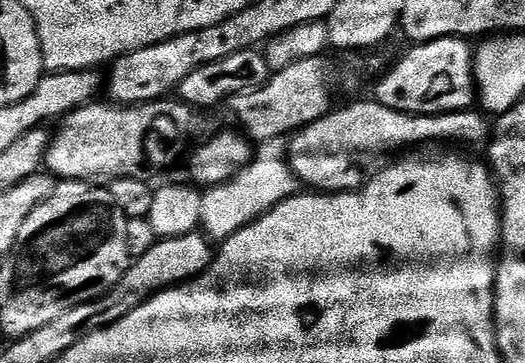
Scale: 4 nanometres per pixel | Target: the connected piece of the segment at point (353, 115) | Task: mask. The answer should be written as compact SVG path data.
M373 98L340 108L306 125L293 137L295 140L288 147L290 169L294 175L305 187L306 184L310 187L307 189L322 194L352 192L361 188L364 183L362 171L377 156L386 156L397 148L414 148L417 144L434 144L437 140L485 145L492 132L491 125L486 125L487 117L478 110L445 112L439 116L413 116L392 110Z

